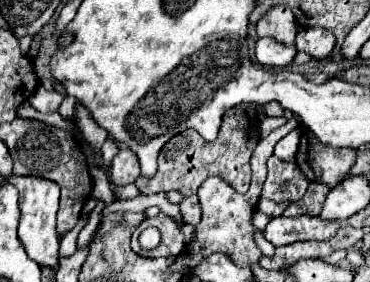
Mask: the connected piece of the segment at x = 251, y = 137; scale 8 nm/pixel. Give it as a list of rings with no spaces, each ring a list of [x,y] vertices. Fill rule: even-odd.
[[[277,101],[267,103],[265,107],[253,105],[253,103],[240,104],[226,111],[223,116],[221,131],[215,141],[207,143],[195,129],[187,129],[181,135],[175,135],[165,147],[159,151],[159,169],[155,177],[143,179],[139,177],[135,185],[143,195],[153,195],[153,193],[169,193],[169,191],[179,191],[183,195],[193,195],[197,193],[197,187],[209,177],[217,175],[225,179],[237,193],[245,193],[249,189],[249,179],[251,179],[251,167],[249,167],[249,157],[259,141],[259,111],[265,111],[267,115],[281,115],[283,107]]]

